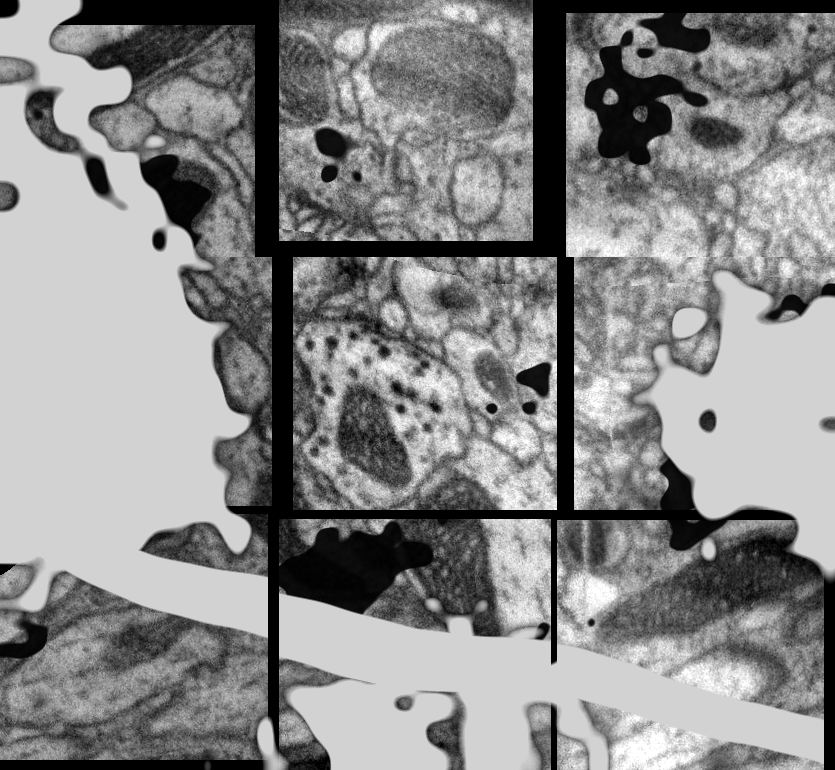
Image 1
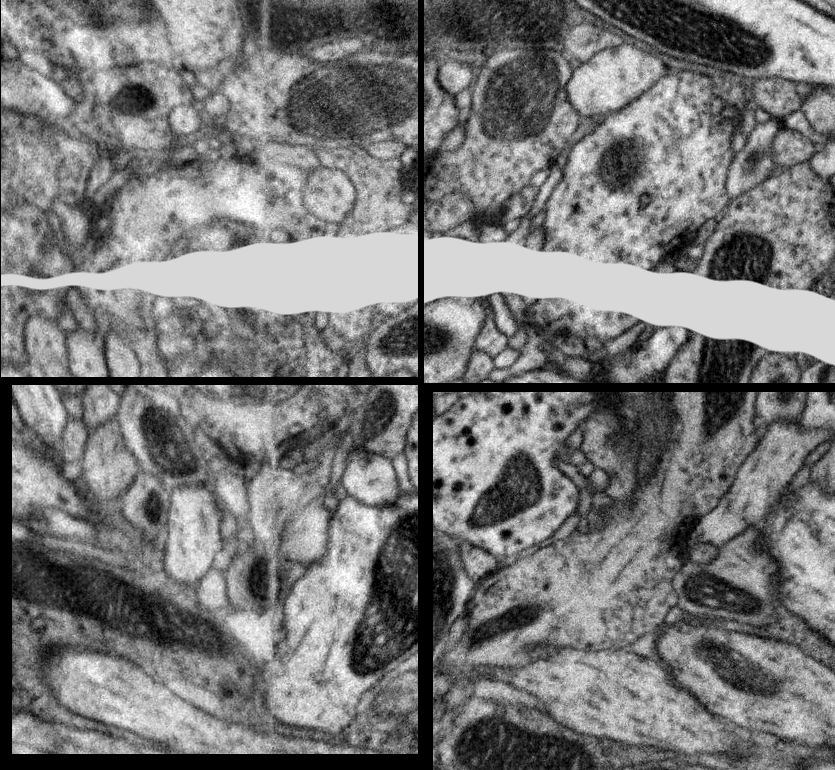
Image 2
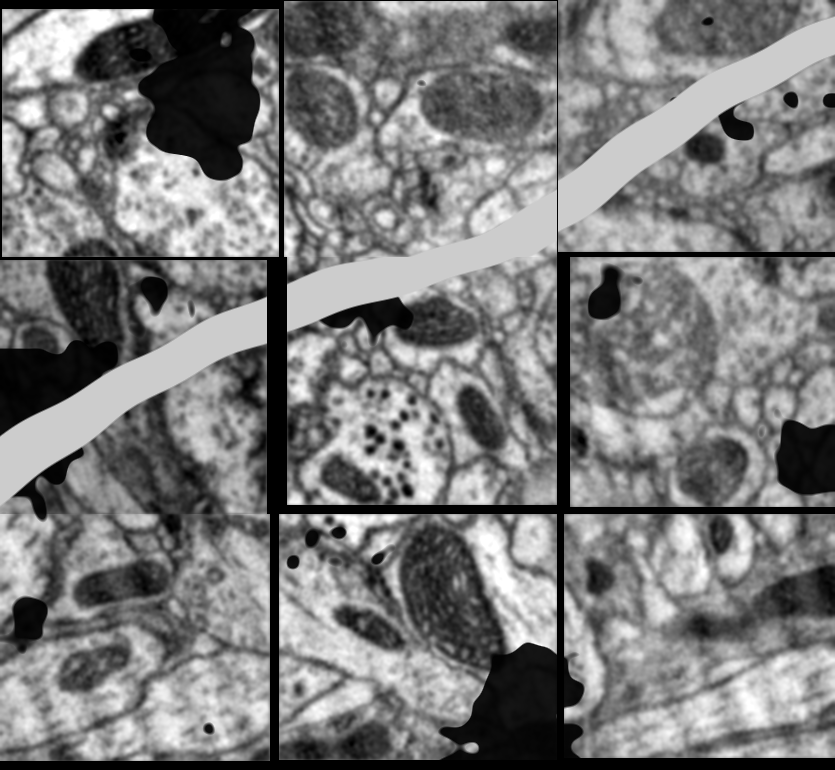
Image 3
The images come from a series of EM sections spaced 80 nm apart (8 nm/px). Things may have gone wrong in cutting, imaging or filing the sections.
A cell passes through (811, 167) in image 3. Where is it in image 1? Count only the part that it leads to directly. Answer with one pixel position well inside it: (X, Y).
(817, 114)

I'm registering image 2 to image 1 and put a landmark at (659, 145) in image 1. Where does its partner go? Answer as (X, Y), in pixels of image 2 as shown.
(172, 120)

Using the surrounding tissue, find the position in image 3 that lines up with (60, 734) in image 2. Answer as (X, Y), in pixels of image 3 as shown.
(805, 746)

